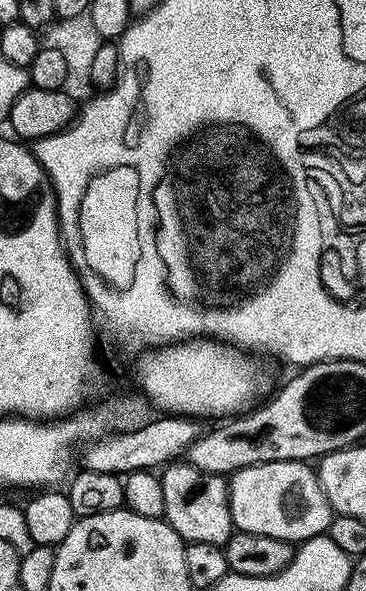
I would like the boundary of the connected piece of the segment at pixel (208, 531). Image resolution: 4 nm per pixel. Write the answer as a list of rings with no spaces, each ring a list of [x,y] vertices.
[[[171,462],[161,472],[161,491],[165,493],[163,519],[187,544],[209,542],[226,545],[231,537],[233,525],[229,510],[228,481],[214,470],[206,472],[195,464]]]

